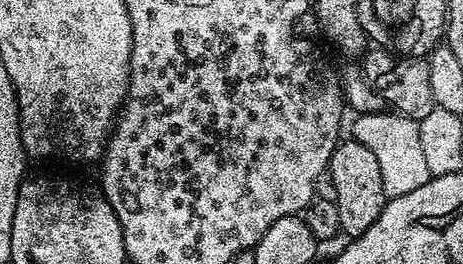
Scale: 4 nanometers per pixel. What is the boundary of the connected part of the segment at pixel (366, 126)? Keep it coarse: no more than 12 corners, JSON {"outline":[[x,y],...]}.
{"outline":[[357,114],[350,135],[382,169],[393,199],[426,185],[419,122]]}

